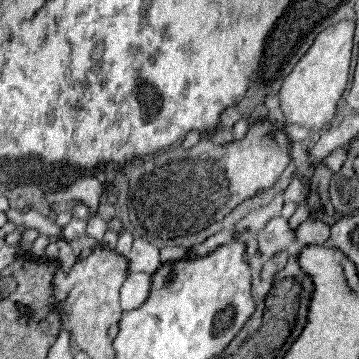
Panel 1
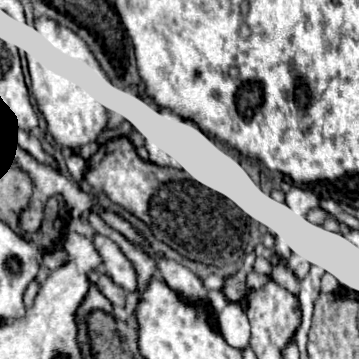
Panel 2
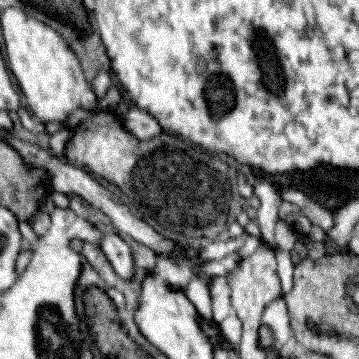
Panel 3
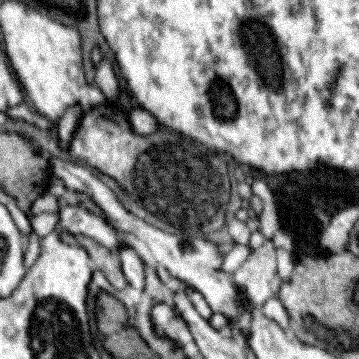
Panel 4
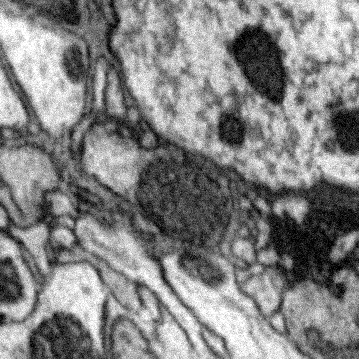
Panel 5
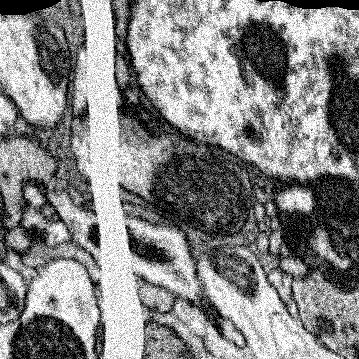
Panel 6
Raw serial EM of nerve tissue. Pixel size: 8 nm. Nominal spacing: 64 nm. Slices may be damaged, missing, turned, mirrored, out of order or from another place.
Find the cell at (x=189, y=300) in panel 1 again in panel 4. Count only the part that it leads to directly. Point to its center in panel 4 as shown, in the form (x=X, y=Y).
(x=168, y=321)

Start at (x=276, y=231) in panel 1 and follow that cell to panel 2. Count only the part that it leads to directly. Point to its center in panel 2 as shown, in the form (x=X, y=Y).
(x=122, y=271)

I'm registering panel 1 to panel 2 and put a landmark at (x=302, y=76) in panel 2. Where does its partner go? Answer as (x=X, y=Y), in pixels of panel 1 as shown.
(x=86, y=63)

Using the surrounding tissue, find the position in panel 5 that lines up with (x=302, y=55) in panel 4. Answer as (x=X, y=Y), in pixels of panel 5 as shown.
(x=305, y=73)

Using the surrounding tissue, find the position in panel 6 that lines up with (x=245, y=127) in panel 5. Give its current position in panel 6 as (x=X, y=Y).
(x=260, y=122)

